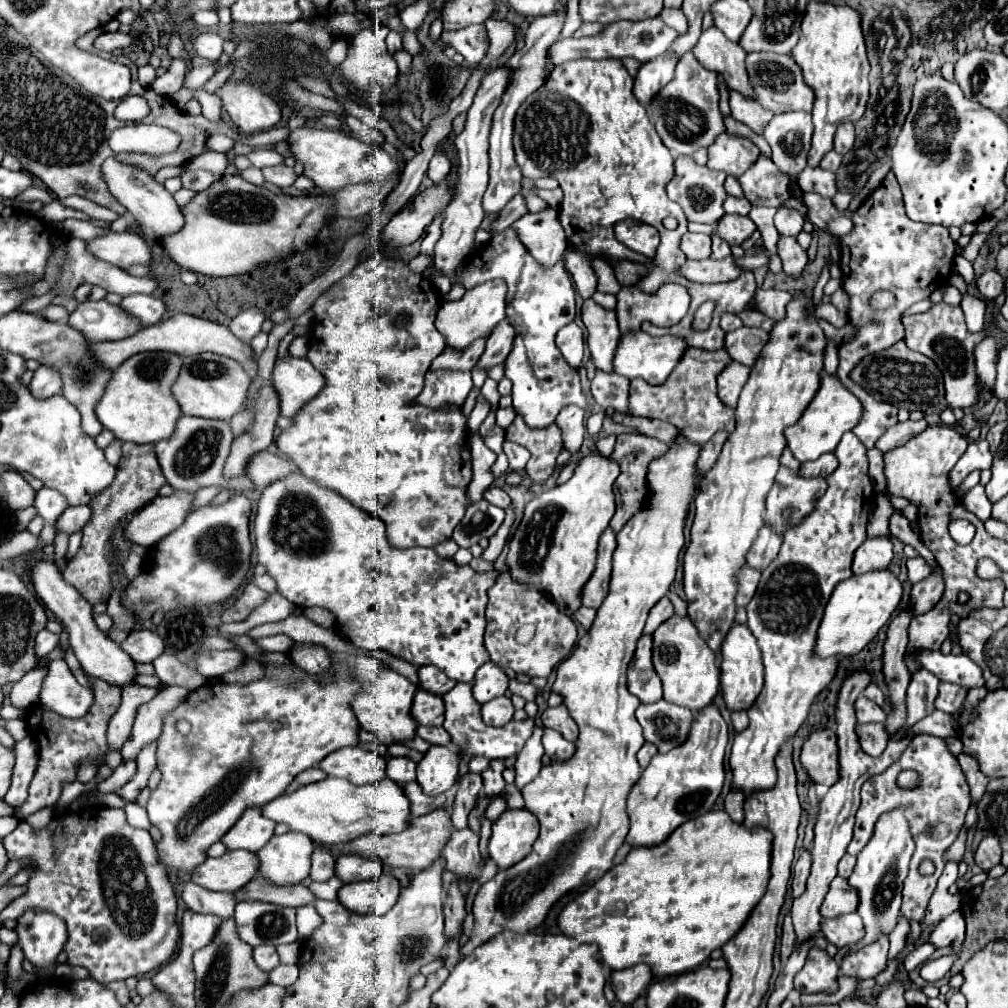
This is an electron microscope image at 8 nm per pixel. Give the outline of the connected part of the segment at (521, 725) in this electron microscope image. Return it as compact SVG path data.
M456 684L450 692L446 692L442 696L442 700L444 700L444 706L446 706L444 728L448 730L452 744L458 750L462 750L462 746L466 746L466 754L470 754L470 756L480 754L480 756L486 756L486 758L510 758L510 756L514 756L522 750L522 746L526 744L526 740L532 734L534 718L526 718L522 722L510 720L502 728L494 728L494 726L484 724L482 716L480 716L480 704L474 700L470 684Z

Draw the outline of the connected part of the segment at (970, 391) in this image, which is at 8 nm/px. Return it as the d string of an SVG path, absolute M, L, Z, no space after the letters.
M944 302L934 304L930 310L914 316L902 318L902 324L906 328L904 342L910 346L910 350L920 352L936 362L944 376L946 384L946 402L950 408L970 408L978 400L978 378L976 378L976 368L974 368L974 356L972 350L974 346L986 338L986 332L970 334L966 330L964 322L964 312L960 306L948 306Z

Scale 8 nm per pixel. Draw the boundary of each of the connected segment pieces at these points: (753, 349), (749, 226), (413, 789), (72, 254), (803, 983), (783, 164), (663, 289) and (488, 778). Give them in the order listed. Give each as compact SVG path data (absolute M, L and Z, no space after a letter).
M742 326L742 328L726 334L724 350L730 354L732 360L736 360L744 366L752 366L756 362L756 358L760 356L766 340L768 340L768 332L764 332L762 328Z
M724 214L712 234L714 236L720 236L722 240L726 240L730 246L734 244L742 244L752 232L756 230L756 224L748 218L748 216L740 216L740 214Z
M408 782L404 784L404 792L408 796L408 800L412 802L412 816L424 816L424 814L430 814L432 810L440 808L446 804L446 796L440 794L440 796L426 796L422 792L422 788L418 786L418 782Z
M68 238L68 254L66 254L66 262L62 268L62 296L72 296L74 290L84 284L98 284L102 286L106 292L116 292L120 296L130 296L130 294L152 294L158 288L158 280L152 276L130 276L124 270L118 270L116 266L110 266L106 262L96 260L90 252L86 252L86 242L78 240L78 238Z
M812 946L808 950L808 958L804 968L794 978L794 988L802 994L816 994L816 992L834 992L836 990L836 976L838 964L826 950Z
M808 112L776 114L764 128L764 140L772 148L774 164L792 176L806 168L812 138L812 120Z
M673 283L661 286L654 296L636 290L636 286L628 286L616 294L616 300L616 314L622 334L626 330L640 330L640 324L644 321L657 326L676 324L690 306L690 294L686 288Z
M490 760L490 766L486 768L486 772L482 772L482 778L484 778L482 792L484 794L500 794L502 792L502 788L506 786L506 782L502 778L504 768L506 768L504 760Z

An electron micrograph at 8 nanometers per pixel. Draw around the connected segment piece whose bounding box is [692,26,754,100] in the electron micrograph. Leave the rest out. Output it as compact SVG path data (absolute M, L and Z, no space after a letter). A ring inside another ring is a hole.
M710 26L702 32L692 52L704 68L718 72L732 90L738 90L750 100L754 100L754 90L750 88L750 80L744 66L746 52L740 44L730 42L716 26Z

